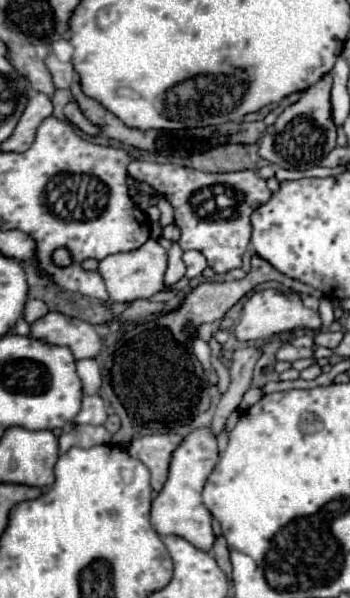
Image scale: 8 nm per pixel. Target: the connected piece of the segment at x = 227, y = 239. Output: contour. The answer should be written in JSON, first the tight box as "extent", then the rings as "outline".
{"extent":[128,161,272,273],"outline":[[[132,161],[128,165],[128,175],[148,183],[170,201],[174,207],[174,223],[182,233],[178,245],[182,249],[200,251],[214,273],[228,273],[242,265],[252,235],[250,217],[258,205],[264,205],[272,197],[266,179],[250,169],[236,173],[204,173],[174,163]]]}

